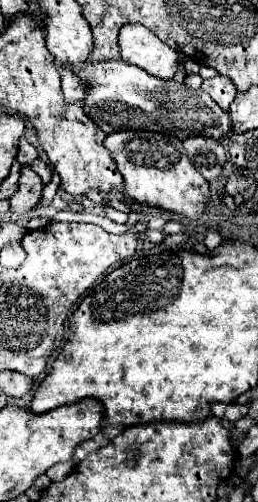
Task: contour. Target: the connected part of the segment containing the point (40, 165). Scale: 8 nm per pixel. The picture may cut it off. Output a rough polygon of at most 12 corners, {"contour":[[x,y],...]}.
{"contour":[[41,161],[29,165],[49,185],[53,171]]}

